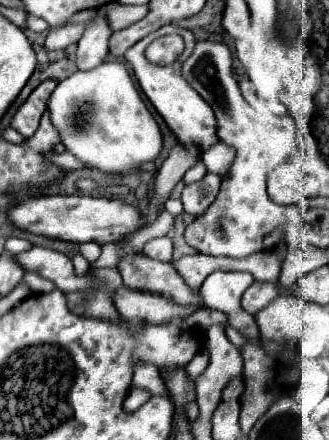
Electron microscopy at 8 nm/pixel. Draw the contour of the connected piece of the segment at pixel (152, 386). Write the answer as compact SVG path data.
M141 364L134 367L134 388L144 388L148 390L152 396L164 396L170 398L170 392L164 388L162 376L160 376L158 368L151 364Z

